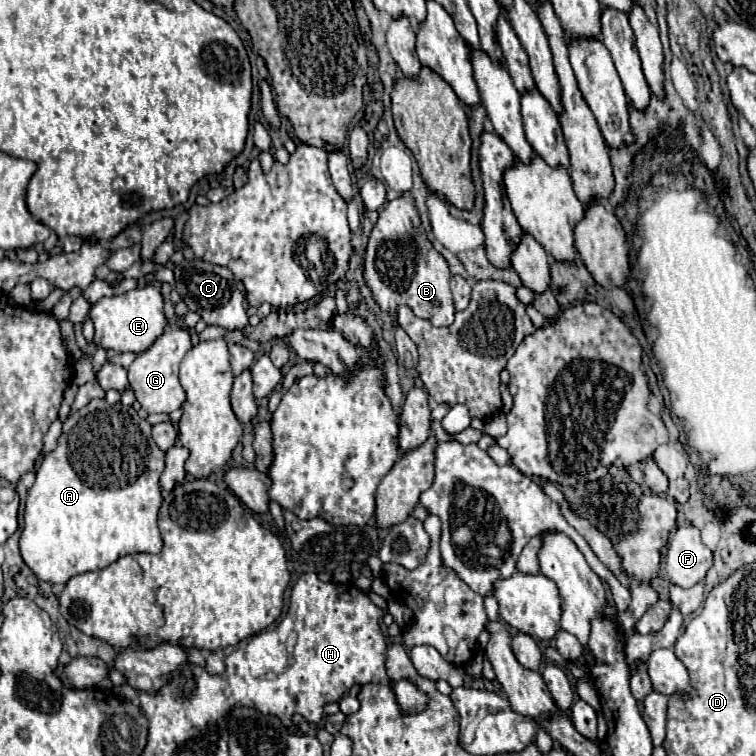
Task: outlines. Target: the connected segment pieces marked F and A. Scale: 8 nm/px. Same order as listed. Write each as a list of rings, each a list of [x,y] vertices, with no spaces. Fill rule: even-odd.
[[[695,526],[677,528],[667,546],[665,570],[671,584],[691,588],[701,582],[713,566],[713,554],[703,544],[701,532]]]
[[[93,400],[89,402],[85,408],[73,412],[65,422],[63,422],[63,432],[59,436],[59,444],[57,448],[47,454],[39,468],[37,468],[37,478],[35,484],[29,488],[29,496],[25,502],[25,528],[21,532],[21,556],[25,560],[25,564],[33,570],[33,574],[49,584],[65,584],[71,576],[75,574],[83,574],[83,572],[93,572],[93,570],[103,570],[109,564],[117,562],[119,558],[127,556],[127,554],[135,554],[135,552],[149,552],[149,554],[159,554],[163,548],[161,542],[161,534],[157,528],[157,512],[161,508],[163,496],[161,496],[161,488],[159,488],[159,476],[165,470],[165,452],[153,442],[151,438],[151,424],[145,420],[145,432],[143,426],[137,418],[137,412],[133,408],[129,408],[127,412],[121,410],[121,406],[109,406],[105,400]]]

